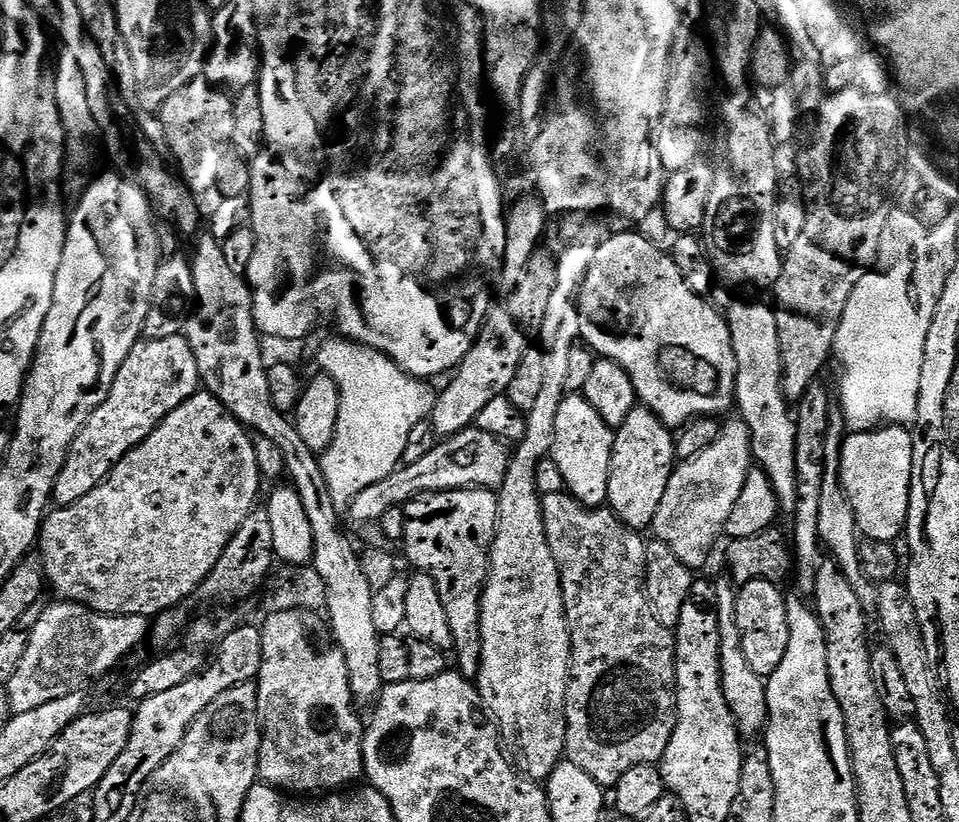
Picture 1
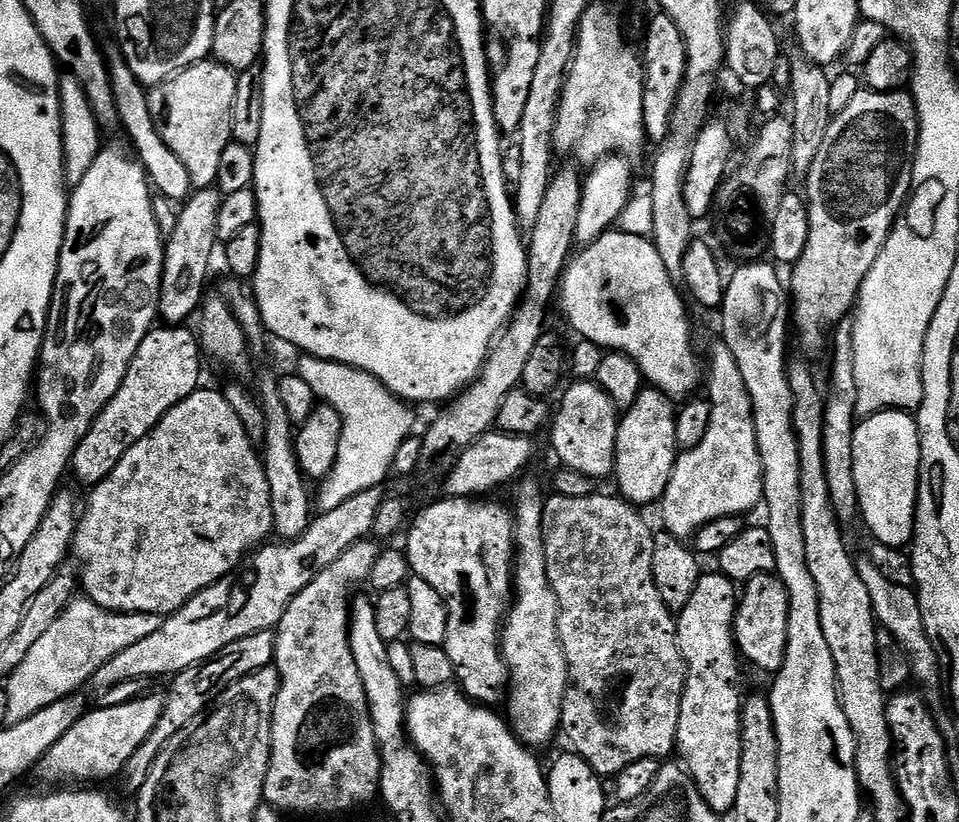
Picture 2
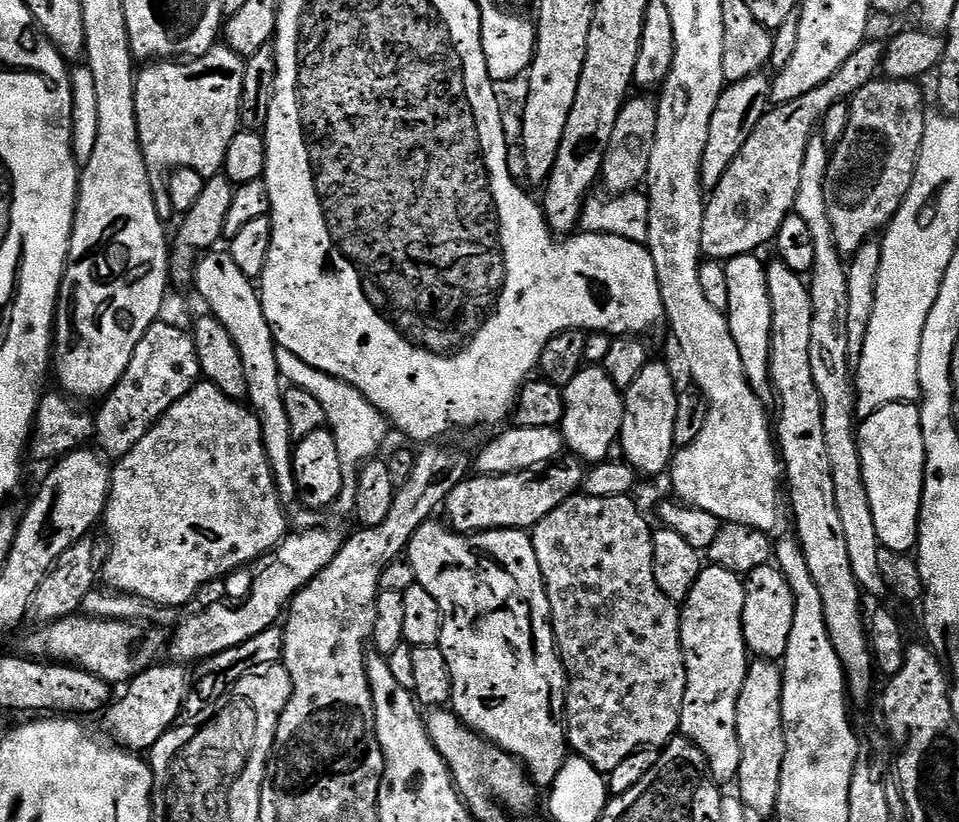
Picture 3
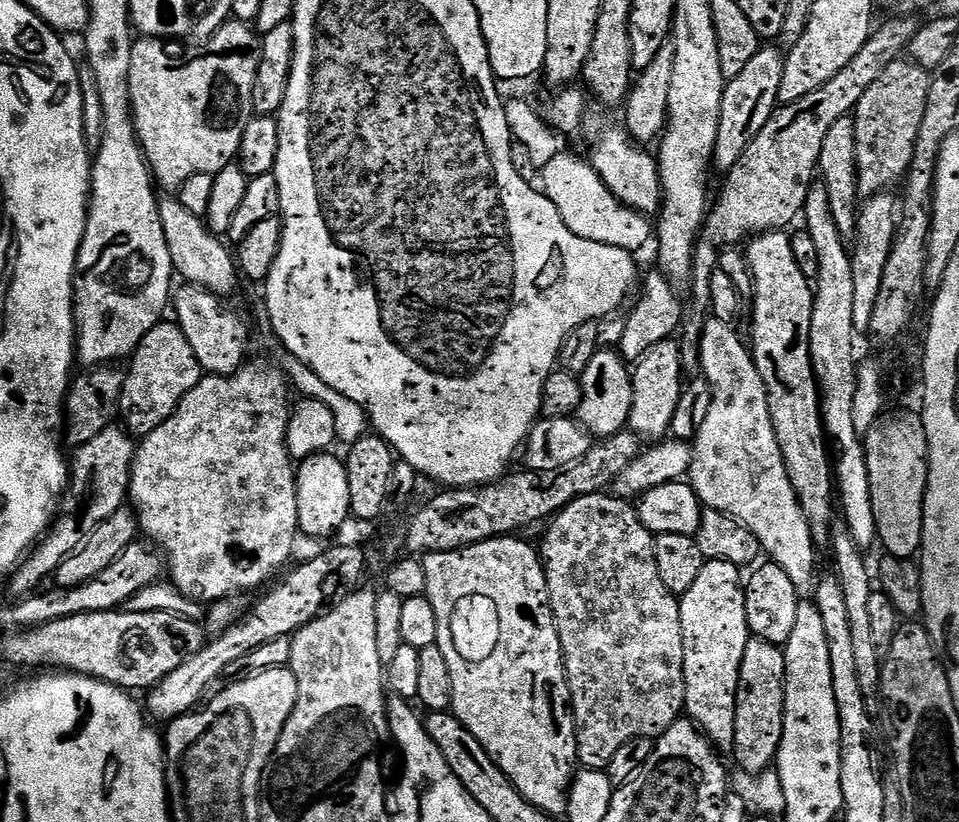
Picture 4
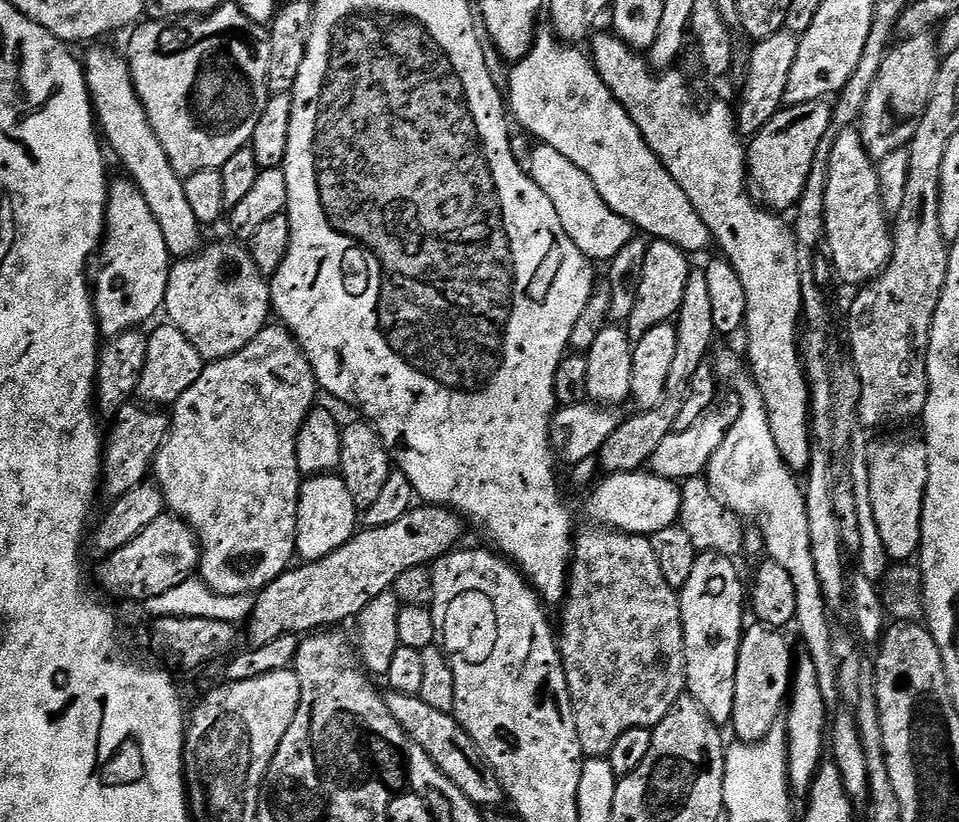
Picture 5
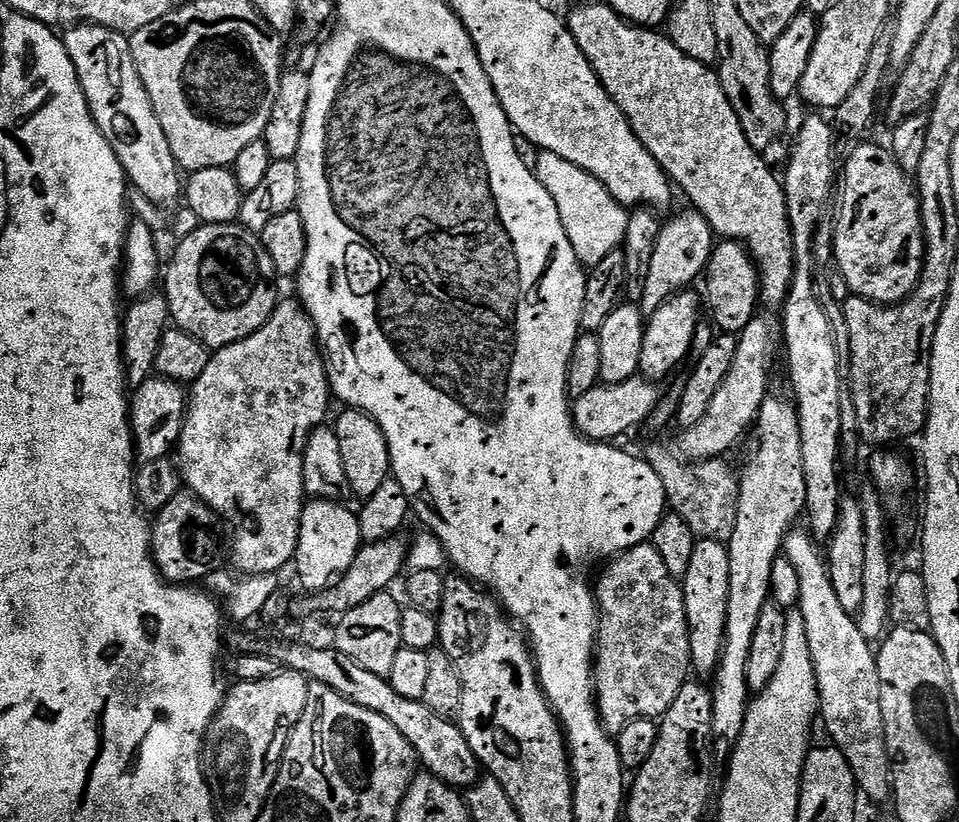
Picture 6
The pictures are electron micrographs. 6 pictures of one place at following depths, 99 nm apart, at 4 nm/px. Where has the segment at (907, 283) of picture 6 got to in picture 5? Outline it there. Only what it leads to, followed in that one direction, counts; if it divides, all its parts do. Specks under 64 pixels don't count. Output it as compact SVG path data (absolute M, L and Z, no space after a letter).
M849 126L835 133L834 139L828 153L826 252L837 277L863 286L877 279L890 262L893 229L880 197L877 165L864 148L859 131Z

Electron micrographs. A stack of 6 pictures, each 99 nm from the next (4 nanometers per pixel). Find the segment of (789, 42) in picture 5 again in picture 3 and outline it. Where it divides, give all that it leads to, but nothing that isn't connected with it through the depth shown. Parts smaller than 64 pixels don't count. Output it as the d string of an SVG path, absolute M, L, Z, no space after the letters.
M764 74L748 76L745 80L737 80L725 87L724 93L718 98L714 118L710 120L710 138L706 140L706 154L702 156L700 183L705 189L711 190L718 186L730 162L738 158L742 146L746 146L746 138L750 138L752 131L768 111L771 99L772 80L764 77Z

